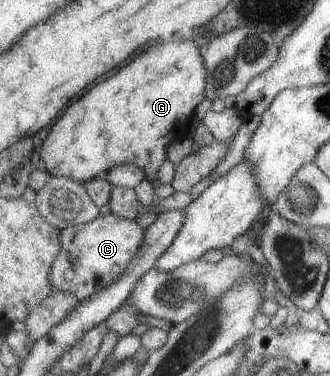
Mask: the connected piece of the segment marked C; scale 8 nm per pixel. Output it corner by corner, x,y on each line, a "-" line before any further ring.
100,215
89,223
74,225
62,230
62,250
50,271
50,283
54,291
68,292
86,301
122,279
122,273
130,269
146,241
147,229
136,220
115,215

